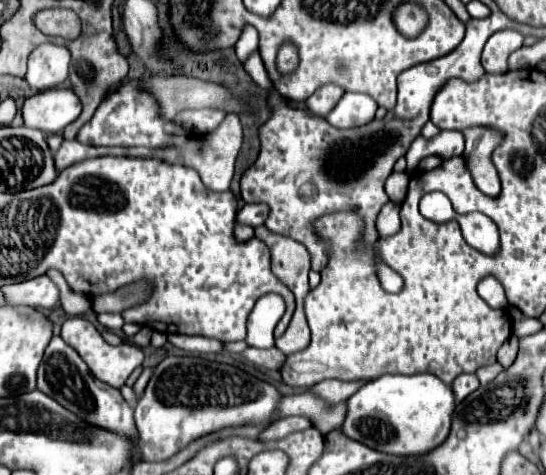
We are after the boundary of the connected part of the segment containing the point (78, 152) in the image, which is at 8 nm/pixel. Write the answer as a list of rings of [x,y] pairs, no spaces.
[[[63,140],[59,152],[55,154],[55,168],[63,170],[73,162],[85,160],[85,152],[87,152],[87,146],[81,144],[79,140]]]

